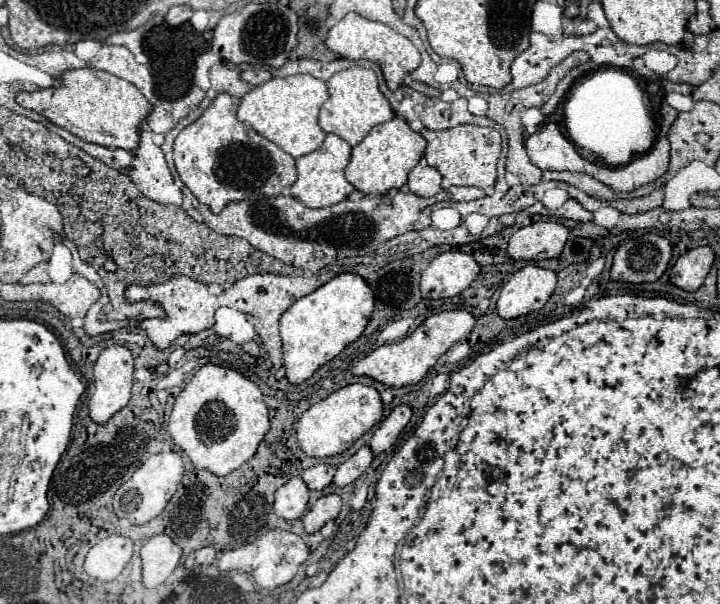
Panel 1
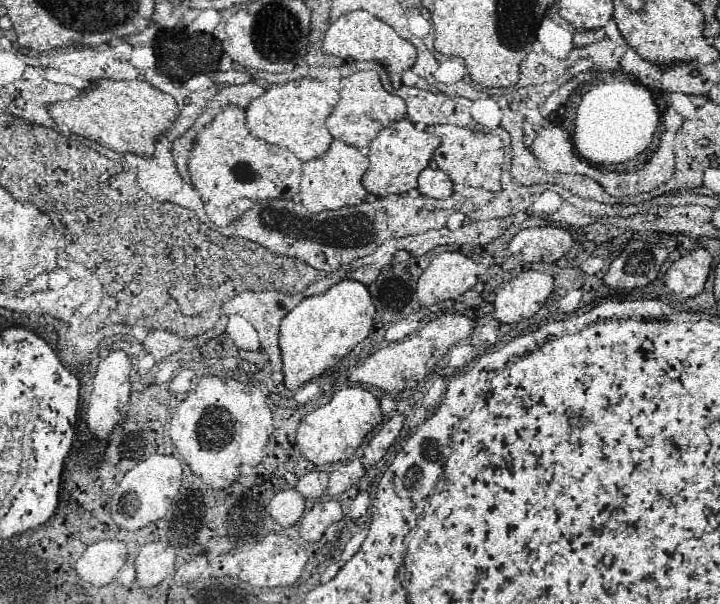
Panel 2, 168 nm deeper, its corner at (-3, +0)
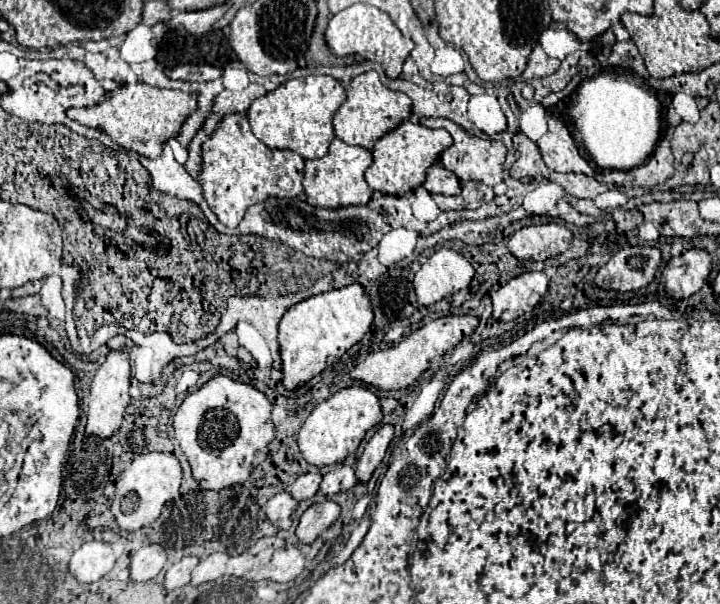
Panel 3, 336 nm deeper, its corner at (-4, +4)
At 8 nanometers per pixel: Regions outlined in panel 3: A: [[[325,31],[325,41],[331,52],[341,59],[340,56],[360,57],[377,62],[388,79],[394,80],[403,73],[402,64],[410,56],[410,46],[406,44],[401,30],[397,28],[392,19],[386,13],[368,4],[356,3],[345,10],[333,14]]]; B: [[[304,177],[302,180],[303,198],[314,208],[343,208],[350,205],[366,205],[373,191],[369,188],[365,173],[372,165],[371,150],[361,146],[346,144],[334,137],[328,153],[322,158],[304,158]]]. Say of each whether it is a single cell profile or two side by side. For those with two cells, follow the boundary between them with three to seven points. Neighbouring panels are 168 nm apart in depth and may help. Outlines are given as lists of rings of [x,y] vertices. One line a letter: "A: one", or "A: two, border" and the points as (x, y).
A: one
B: one

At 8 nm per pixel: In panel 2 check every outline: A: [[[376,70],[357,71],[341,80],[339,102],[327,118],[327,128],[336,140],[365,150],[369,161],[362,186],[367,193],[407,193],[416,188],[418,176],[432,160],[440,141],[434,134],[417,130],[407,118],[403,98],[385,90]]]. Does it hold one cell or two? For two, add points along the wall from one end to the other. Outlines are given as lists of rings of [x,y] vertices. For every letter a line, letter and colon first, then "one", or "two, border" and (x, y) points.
A: two, border (404, 117), (400, 117), (385, 125), (366, 146), (365, 150)

